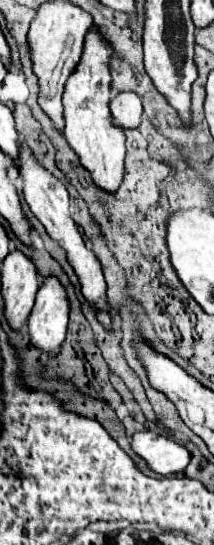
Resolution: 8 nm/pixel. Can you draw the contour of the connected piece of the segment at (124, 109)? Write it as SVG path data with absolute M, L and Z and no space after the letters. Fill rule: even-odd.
M119 93L109 103L111 121L119 129L135 129L141 123L141 99L135 93Z

